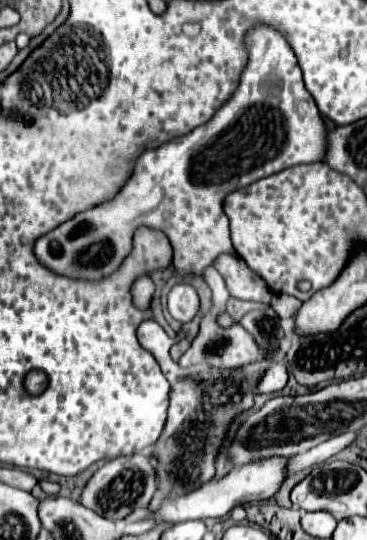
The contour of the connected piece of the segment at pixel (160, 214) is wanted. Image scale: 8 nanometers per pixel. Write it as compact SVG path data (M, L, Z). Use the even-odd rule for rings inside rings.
M258 22L246 32L244 48L248 52L248 62L242 70L238 88L206 124L190 130L184 136L176 136L158 148L142 152L136 160L132 178L114 198L106 200L102 206L94 206L82 214L76 214L34 242L34 256L44 268L74 280L102 280L114 274L130 254L136 228L148 226L162 230L168 236L178 272L202 274L218 254L234 252L230 242L230 226L224 212L224 198L228 194L284 168L324 160L324 120L314 98L304 88L302 70L286 38L276 28Z

